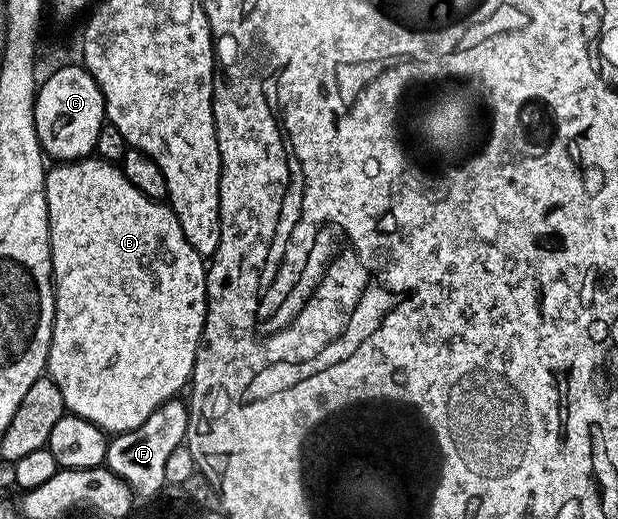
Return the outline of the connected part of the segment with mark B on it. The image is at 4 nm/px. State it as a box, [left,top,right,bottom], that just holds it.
[45,156,206,436]

